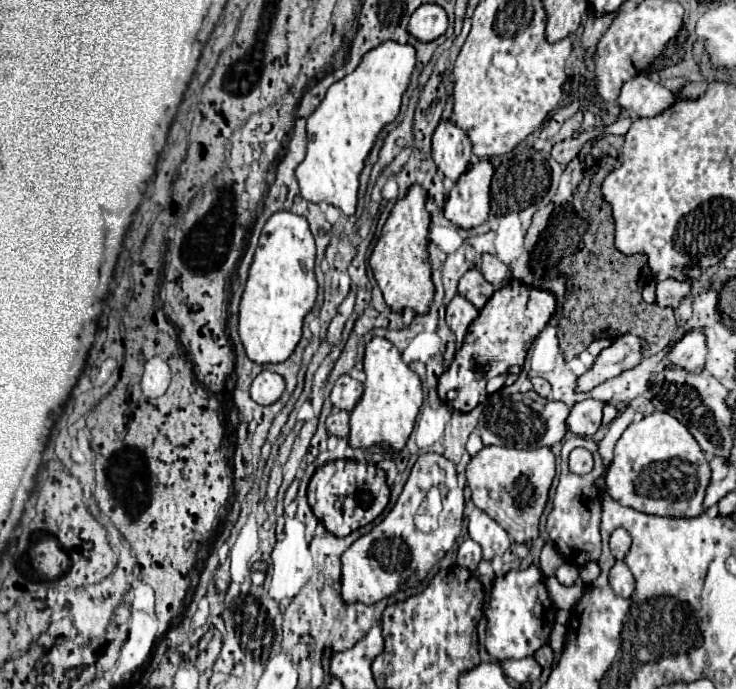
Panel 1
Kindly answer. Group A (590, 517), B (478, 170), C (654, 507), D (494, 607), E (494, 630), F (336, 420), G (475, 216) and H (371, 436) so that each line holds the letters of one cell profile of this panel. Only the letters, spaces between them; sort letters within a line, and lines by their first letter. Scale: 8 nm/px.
A
B G
C
D E
F
H

